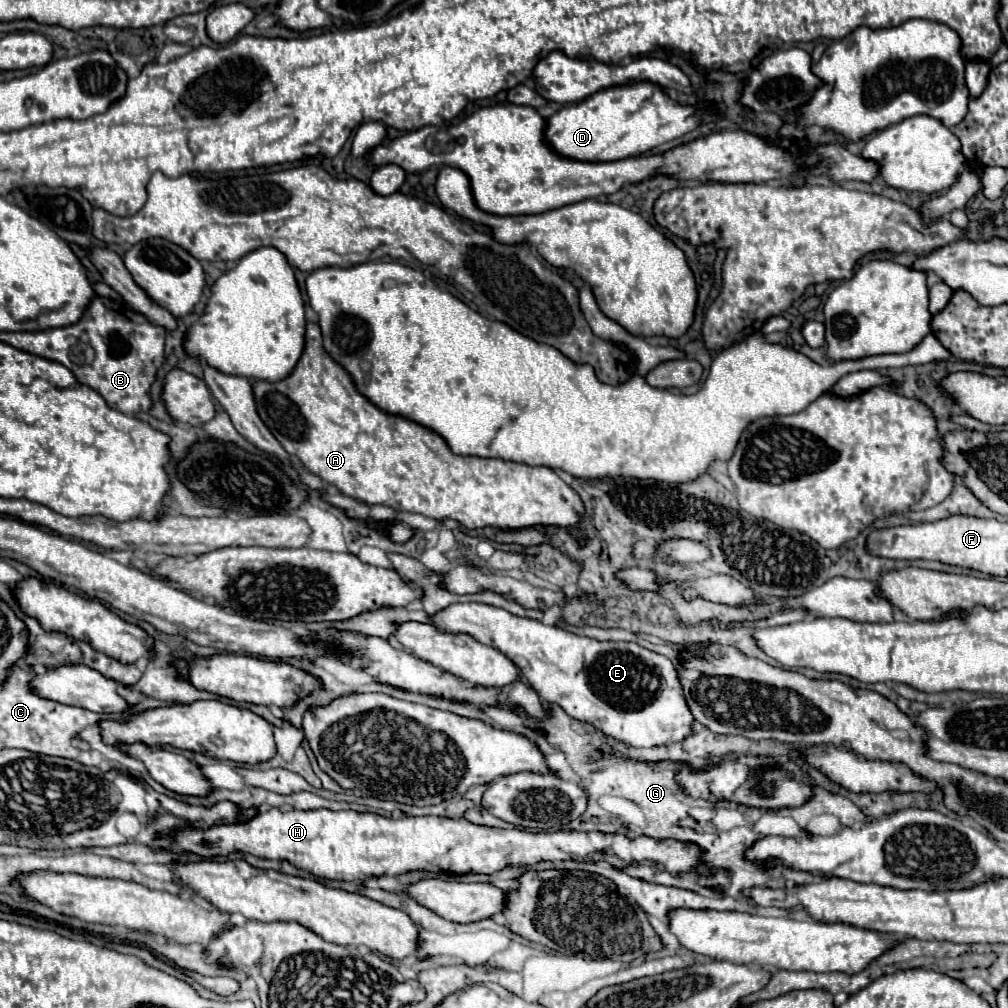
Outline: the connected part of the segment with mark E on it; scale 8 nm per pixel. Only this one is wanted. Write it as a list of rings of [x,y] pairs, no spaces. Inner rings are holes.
[[[468,602],[468,604],[452,604],[446,610],[432,616],[432,624],[444,632],[466,632],[478,642],[500,650],[506,658],[510,658],[520,674],[534,686],[534,690],[542,696],[542,700],[558,704],[566,714],[586,724],[592,724],[600,732],[620,742],[626,742],[636,748],[662,746],[682,742],[692,736],[692,712],[684,702],[684,692],[680,690],[678,664],[670,658],[646,650],[634,642],[598,642],[586,636],[576,636],[556,626],[546,626],[538,620],[514,616],[502,608],[494,608],[488,604]]]

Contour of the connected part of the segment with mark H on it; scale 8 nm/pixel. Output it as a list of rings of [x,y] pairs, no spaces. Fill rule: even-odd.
[[[270,808],[258,812],[246,824],[222,824],[208,830],[186,828],[178,830],[170,838],[168,850],[194,852],[202,858],[226,858],[232,852],[248,852],[258,858],[288,860],[296,868],[308,870],[318,878],[328,880],[356,880],[364,882],[378,876],[400,876],[412,870],[446,872],[446,874],[494,874],[506,866],[532,866],[536,862],[576,860],[576,862],[598,862],[606,860],[618,870],[628,866],[652,866],[656,872],[670,872],[672,876],[698,874],[712,876],[714,872],[700,858],[700,846],[694,842],[676,842],[670,838],[658,840],[648,836],[628,838],[624,834],[604,832],[528,832],[520,828],[500,830],[490,826],[478,826],[468,820],[452,820],[440,816],[422,818],[384,818],[378,814],[358,812],[332,812],[332,810],[292,810],[280,812]]]

